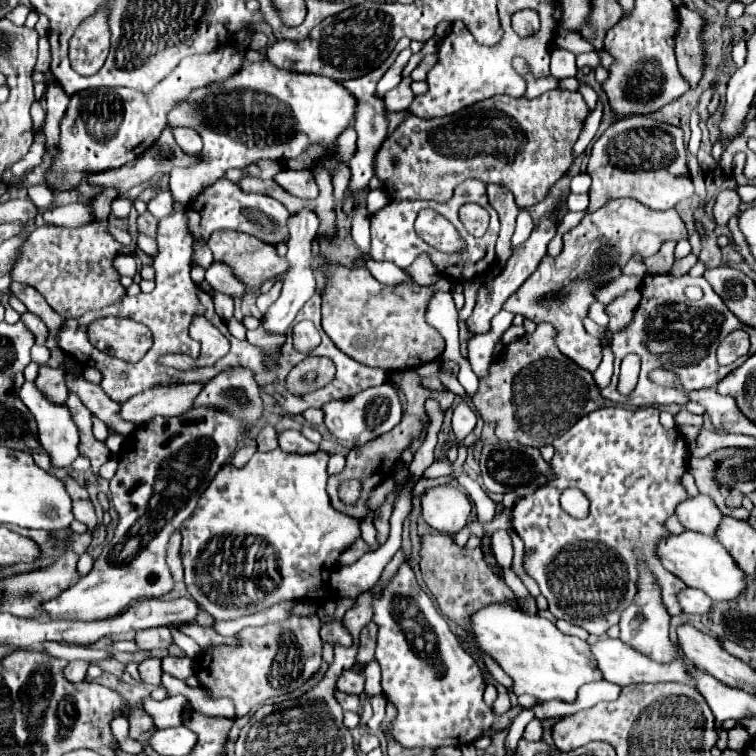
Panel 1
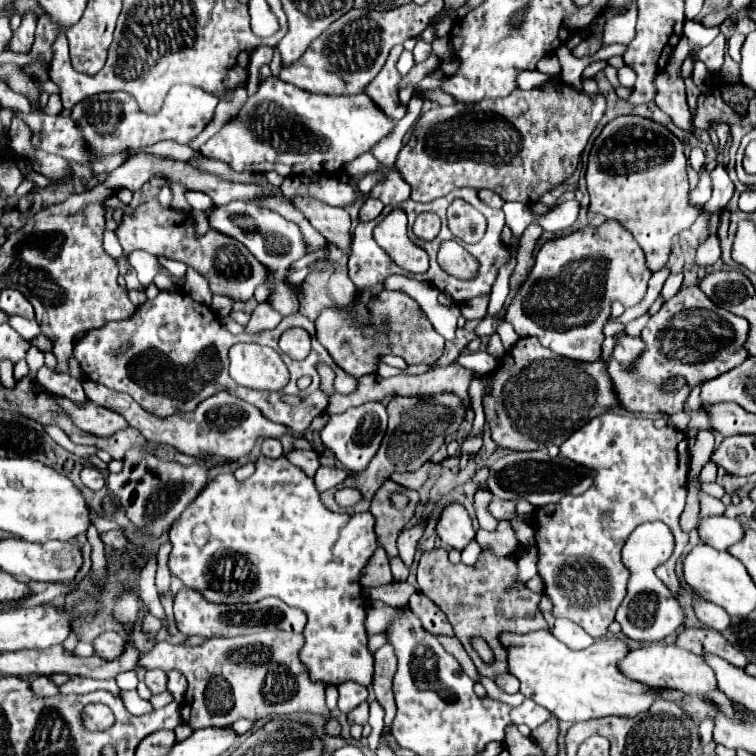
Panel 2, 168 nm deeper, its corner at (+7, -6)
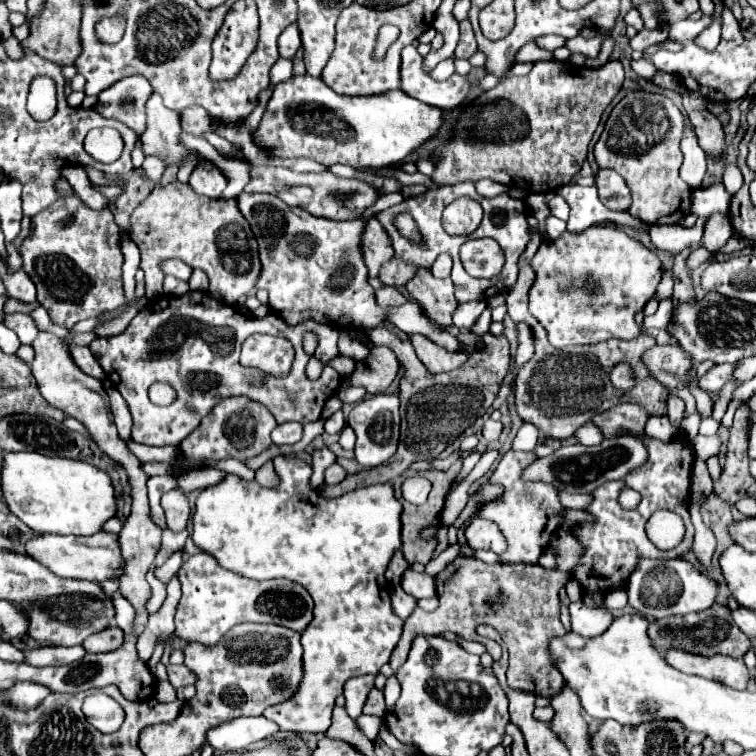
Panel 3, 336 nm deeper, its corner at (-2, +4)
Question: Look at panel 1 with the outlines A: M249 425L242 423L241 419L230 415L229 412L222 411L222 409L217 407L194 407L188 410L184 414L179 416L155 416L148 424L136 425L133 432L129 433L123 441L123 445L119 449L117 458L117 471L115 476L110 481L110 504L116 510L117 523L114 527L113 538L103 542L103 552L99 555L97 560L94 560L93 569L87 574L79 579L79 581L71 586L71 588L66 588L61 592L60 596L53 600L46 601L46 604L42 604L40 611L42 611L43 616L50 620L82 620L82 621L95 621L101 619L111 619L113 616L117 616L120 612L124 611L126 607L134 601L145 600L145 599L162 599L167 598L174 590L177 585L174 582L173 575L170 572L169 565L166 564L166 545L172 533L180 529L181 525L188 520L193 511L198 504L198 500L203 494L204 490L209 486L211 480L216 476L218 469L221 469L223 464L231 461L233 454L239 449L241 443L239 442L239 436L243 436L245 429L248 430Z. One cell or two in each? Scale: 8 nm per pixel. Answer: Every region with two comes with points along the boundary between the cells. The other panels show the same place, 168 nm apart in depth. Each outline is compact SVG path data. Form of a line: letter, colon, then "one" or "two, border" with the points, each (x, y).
A: one

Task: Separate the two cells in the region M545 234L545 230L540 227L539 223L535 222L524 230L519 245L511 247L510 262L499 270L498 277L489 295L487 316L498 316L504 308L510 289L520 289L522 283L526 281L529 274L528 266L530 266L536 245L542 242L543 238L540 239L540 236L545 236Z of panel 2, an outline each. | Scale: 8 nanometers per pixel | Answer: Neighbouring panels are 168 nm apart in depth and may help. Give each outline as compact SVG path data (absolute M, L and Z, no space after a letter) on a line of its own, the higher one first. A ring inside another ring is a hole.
M537 222L530 224L530 226L524 230L516 250L514 271L512 271L512 275L510 275L510 289L520 289L522 283L526 281L526 277L529 274L528 266L530 266L532 255L537 247L536 245L542 242L543 238L540 239L540 236L545 236L545 234L545 230L540 227L539 223Z
M511 247L511 259L502 269L499 270L498 277L489 295L489 306L487 316L495 317L500 314L507 296L510 292L509 281L512 271L514 271L517 247Z

